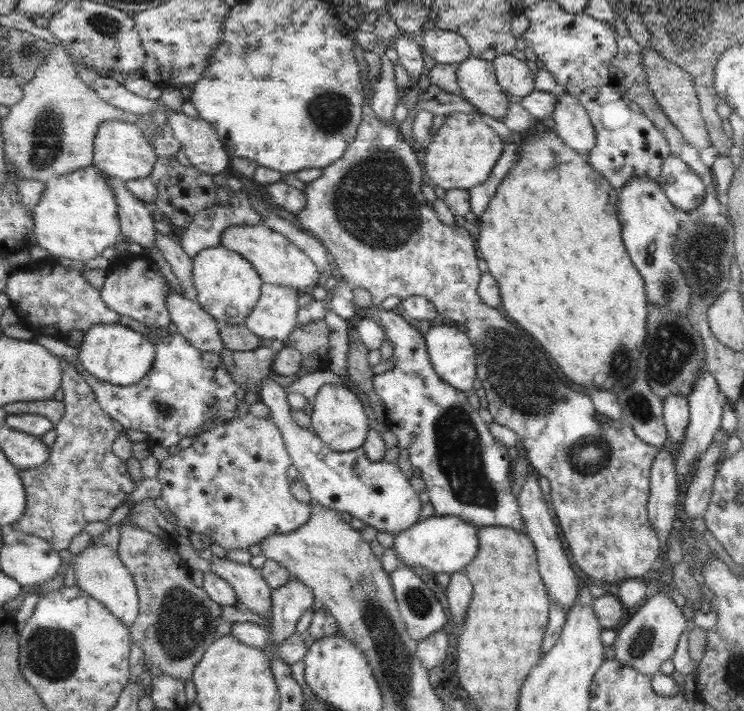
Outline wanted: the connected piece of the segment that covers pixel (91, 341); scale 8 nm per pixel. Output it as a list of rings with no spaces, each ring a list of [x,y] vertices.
[[[120,323],[92,326],[85,333],[79,350],[82,365],[93,376],[124,387],[140,383],[156,362],[156,345],[141,332],[135,332]]]

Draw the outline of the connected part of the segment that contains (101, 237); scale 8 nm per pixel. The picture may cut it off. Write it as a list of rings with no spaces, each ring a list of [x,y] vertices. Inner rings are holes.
[[[94,164],[48,182],[41,202],[35,206],[33,216],[36,222],[32,235],[34,244],[46,248],[56,260],[69,258],[87,262],[91,258],[101,256],[105,248],[115,247],[124,236],[120,225],[120,205],[116,192],[108,183],[107,175]]]

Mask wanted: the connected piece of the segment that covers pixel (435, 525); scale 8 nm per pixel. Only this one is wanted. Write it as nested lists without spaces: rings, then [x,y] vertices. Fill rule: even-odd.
[[[433,515],[420,519],[415,526],[396,535],[393,539],[394,548],[401,559],[402,566],[419,566],[433,573],[445,572],[452,575],[463,572],[475,559],[479,551],[478,530],[479,527],[469,524],[458,516]]]

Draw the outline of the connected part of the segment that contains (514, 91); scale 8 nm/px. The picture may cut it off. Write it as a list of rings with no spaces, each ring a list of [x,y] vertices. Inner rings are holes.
[[[498,54],[492,60],[496,73],[496,84],[504,93],[512,96],[527,97],[534,90],[534,76],[527,66],[510,54]]]

